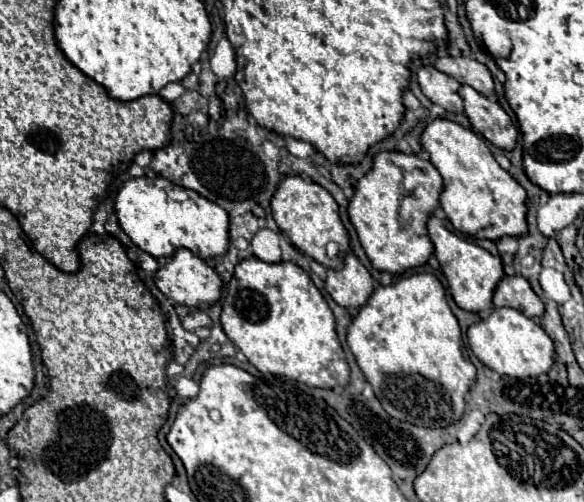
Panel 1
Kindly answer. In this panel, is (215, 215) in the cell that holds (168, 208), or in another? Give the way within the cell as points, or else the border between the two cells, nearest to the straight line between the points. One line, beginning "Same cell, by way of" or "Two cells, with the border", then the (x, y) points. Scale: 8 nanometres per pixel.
Same cell, by way of (189, 213)

